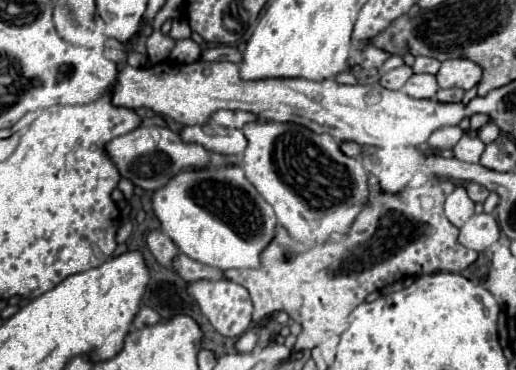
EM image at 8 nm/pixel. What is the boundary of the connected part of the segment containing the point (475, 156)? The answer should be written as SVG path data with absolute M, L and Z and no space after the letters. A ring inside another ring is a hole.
M467 134L455 144L453 154L455 158L463 160L463 162L479 162L481 154L485 150L485 144L479 138L469 138Z

